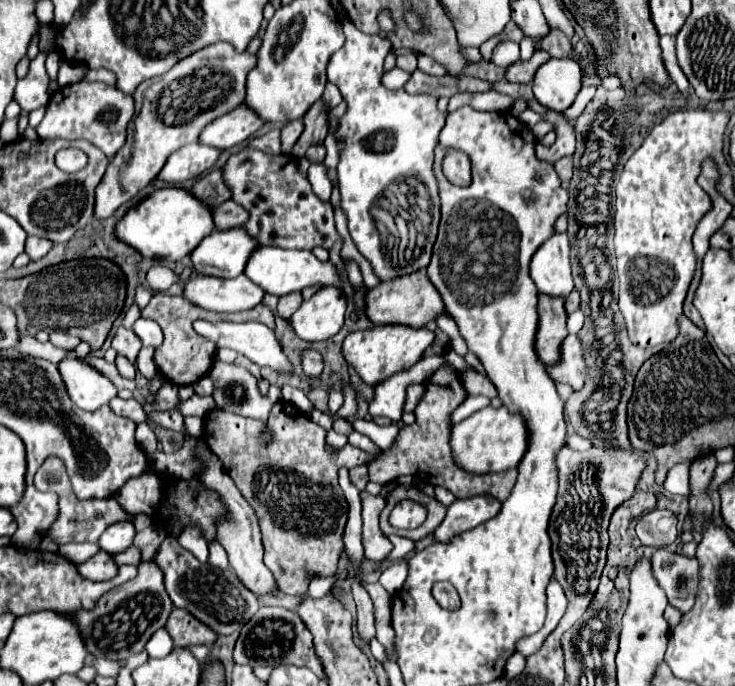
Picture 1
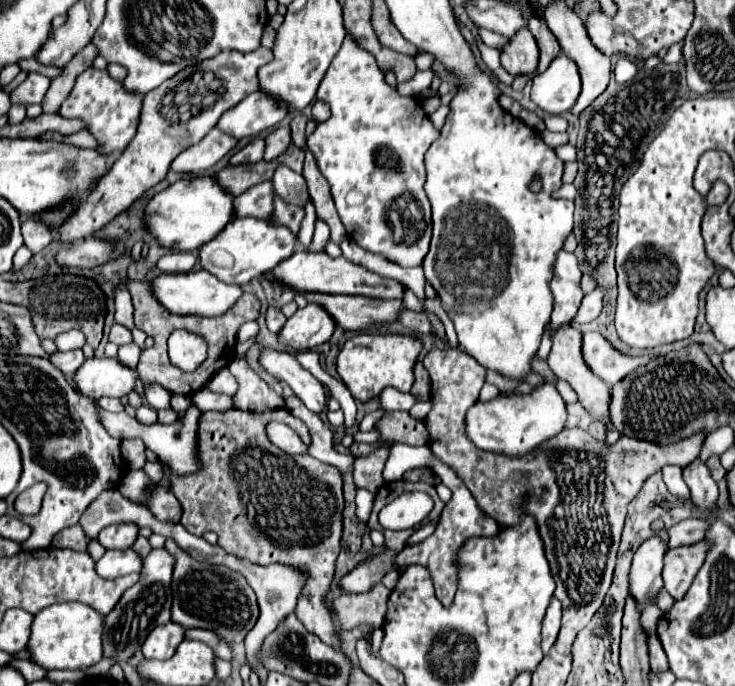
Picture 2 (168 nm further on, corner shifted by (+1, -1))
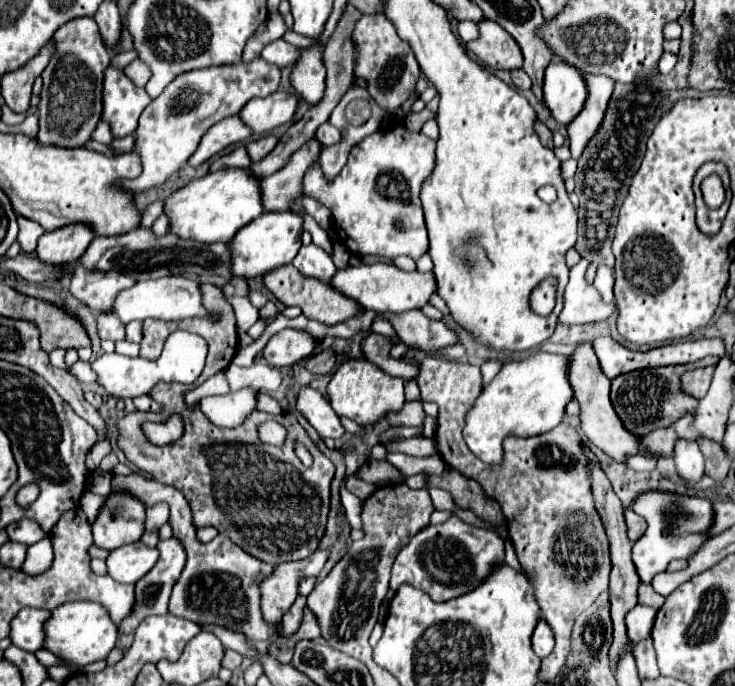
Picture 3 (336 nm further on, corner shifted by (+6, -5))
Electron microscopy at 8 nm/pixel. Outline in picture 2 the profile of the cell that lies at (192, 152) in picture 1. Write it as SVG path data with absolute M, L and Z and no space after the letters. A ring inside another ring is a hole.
M212 127L206 139L202 139L202 143L188 147L186 151L182 151L182 155L178 155L178 159L174 159L172 171L178 171L178 173L206 171L214 167L236 143L238 143L236 137L220 131L218 127Z

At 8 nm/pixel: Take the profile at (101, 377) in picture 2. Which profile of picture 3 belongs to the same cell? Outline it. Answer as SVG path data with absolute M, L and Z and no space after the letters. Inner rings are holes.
M175 331L173 335L167 337L163 355L157 361L147 361L141 357L133 359L133 357L111 353L111 355L103 355L95 359L91 365L93 365L93 371L97 373L97 385L101 385L107 395L117 397L117 399L133 399L133 397L147 395L149 389L159 381L193 383L203 371L205 357L207 357L207 341L201 339L201 335Z

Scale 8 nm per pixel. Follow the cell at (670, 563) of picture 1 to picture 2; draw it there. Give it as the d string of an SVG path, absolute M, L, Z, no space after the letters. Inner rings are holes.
M702 539L700 543L678 547L678 549L668 549L664 557L664 589L674 597L682 599L686 591L690 589L690 583L694 581L698 569L702 567L706 553L710 551L710 541Z

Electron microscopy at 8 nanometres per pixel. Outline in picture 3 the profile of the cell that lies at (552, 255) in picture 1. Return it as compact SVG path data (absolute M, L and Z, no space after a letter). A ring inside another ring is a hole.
M581 259L575 267L569 269L569 283L563 293L563 311L559 313L559 325L577 325L603 321L609 315L617 313L615 305L605 305L599 299L595 287L585 283L587 259Z

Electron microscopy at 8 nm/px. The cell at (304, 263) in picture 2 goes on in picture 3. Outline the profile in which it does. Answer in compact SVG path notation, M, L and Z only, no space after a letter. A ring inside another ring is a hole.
M373 263L373 265L347 265L345 269L337 269L337 273L331 277L331 287L351 299L355 299L365 309L373 309L377 313L397 313L397 311L411 311L421 309L431 293L435 293L437 283L433 279L433 273L405 273L385 263Z

